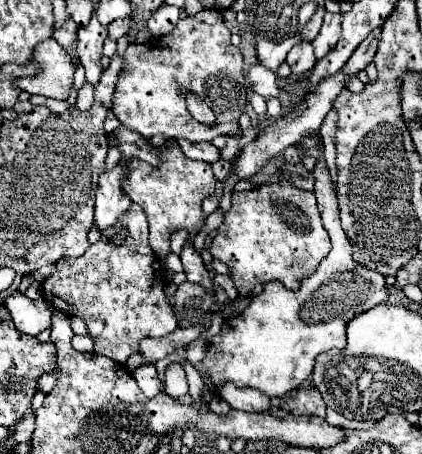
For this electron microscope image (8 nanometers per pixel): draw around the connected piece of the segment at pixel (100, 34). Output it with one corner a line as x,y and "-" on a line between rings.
92,17
86,27
78,29
76,53
78,53
80,65
84,65
86,69
86,81
92,87
96,87
102,75
100,57
102,57
102,43
106,41
106,37
108,37
108,29
102,27
96,17

